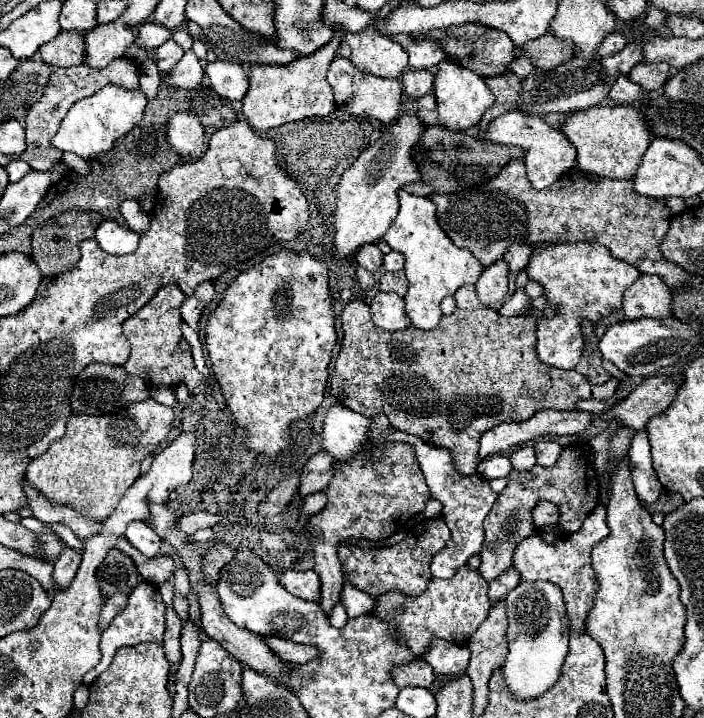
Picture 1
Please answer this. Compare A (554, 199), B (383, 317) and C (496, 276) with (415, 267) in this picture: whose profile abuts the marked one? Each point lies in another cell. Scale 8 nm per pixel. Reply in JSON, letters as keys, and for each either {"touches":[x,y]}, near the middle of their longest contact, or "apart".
{"A":{"touches":[451,238]},"B":{"touches":[405,311]},"C":{"touches":[479,276]}}

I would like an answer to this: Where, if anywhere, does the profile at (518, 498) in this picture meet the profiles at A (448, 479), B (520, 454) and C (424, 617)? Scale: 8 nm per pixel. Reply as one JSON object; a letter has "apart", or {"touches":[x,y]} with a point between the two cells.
{"A":{"touches":[483,526]},"B":{"touches":[523,469]},"C":{"touches":[482,575]}}

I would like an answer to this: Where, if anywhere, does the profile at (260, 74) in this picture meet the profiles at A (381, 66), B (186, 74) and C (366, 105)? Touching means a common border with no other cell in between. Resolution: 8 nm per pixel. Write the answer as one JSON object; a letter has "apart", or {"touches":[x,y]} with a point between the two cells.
{"A":{"touches":[339,44]},"B":"apart","C":{"touches":[329,84]}}

